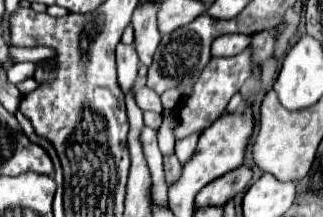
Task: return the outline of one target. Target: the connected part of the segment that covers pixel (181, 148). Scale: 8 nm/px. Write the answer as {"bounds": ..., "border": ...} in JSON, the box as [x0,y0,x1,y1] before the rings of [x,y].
{"bounds":[176,133,200,163],"border":[[[192,133],[190,137],[184,137],[184,141],[176,141],[176,155],[178,155],[180,163],[188,161],[194,155],[194,147],[198,143],[198,135],[200,133]]]}

